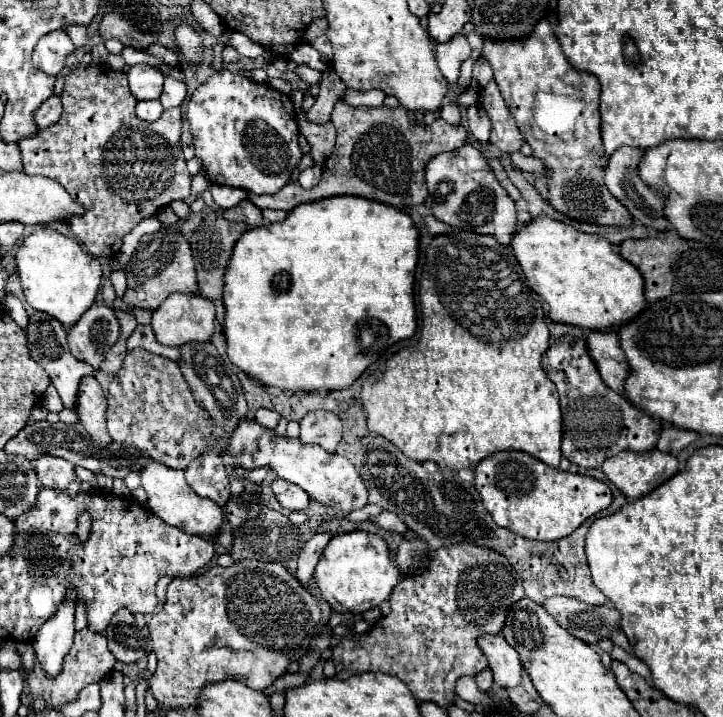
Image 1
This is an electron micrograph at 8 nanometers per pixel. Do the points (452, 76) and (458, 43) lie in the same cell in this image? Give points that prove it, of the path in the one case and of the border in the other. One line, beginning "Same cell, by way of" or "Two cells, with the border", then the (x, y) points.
Same cell, by way of (451, 60)

